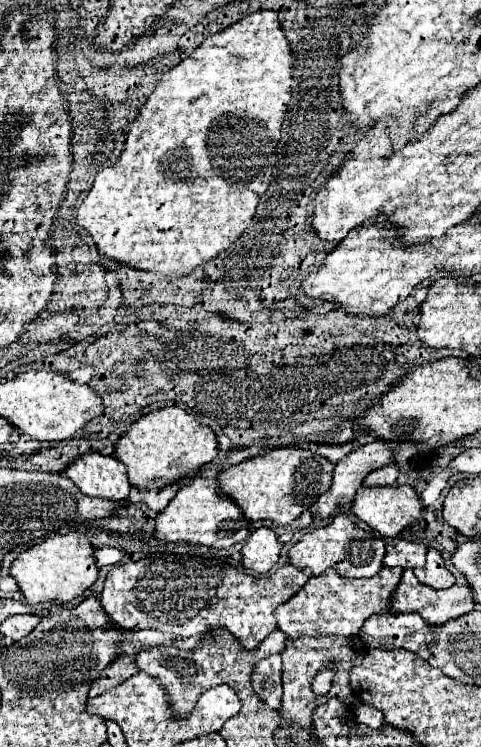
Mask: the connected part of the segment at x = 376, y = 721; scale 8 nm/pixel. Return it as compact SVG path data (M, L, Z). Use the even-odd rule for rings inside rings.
M358 704L354 708L354 714L356 714L358 722L362 722L362 724L366 724L370 728L380 728L382 722L384 722L382 720L382 712L376 710L376 708L372 708L372 706L368 706L368 704Z

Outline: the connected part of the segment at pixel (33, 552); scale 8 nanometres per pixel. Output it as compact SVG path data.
M68 532L58 538L50 538L22 552L10 566L10 574L16 578L28 604L60 602L68 604L82 596L98 578L98 566L94 560L94 546L82 532Z

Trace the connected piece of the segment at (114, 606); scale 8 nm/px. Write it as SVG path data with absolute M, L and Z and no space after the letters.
M152 554L138 562L114 566L106 576L100 604L110 618L110 624L114 624L114 628L120 630L154 628L154 630L170 632L172 636L196 636L218 626L232 632L246 650L254 650L270 632L276 630L276 618L272 616L276 606L290 600L308 582L310 576L312 576L310 570L294 568L292 564L278 568L270 576L250 576L238 572L226 562L218 562L210 558L206 560L206 558L178 556L176 560L172 558L172 562L166 564L166 554Z

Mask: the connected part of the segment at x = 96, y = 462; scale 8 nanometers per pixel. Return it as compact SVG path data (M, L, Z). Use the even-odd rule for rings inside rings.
M98 452L84 454L74 460L64 472L86 496L96 496L112 502L128 498L130 484L126 466L114 456L102 456Z

